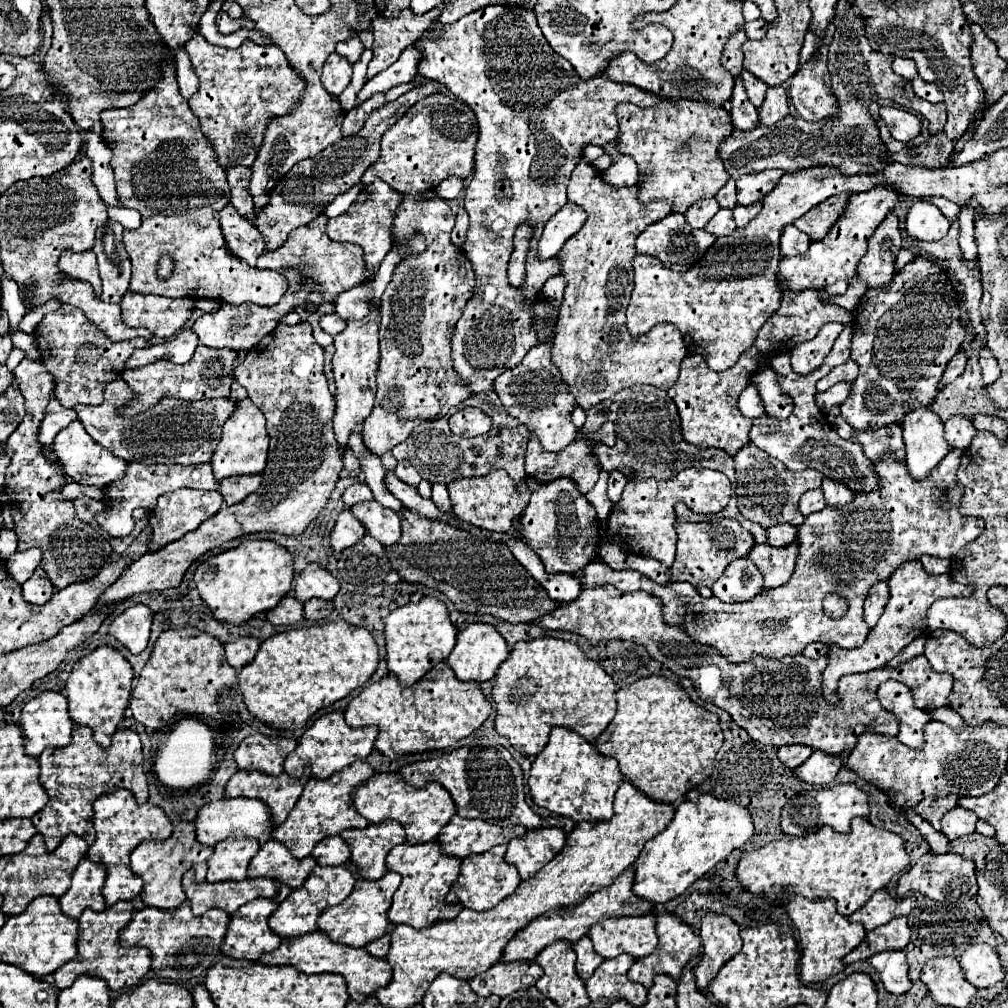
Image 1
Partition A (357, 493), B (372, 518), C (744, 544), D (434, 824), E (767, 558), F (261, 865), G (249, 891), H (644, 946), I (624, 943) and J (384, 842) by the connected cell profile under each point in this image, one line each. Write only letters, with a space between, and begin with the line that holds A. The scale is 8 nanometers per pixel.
A
B
C
D
E
F
G
H I
J

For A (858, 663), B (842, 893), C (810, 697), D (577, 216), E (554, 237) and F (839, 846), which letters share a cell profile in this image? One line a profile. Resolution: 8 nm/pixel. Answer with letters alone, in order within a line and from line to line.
A
B F
C
D E

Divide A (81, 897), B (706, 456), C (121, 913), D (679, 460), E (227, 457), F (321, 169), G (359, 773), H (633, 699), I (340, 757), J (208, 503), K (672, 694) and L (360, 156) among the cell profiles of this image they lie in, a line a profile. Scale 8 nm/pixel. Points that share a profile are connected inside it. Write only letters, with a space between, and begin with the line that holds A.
A
B D
C
E
F L
G
H K
I
J

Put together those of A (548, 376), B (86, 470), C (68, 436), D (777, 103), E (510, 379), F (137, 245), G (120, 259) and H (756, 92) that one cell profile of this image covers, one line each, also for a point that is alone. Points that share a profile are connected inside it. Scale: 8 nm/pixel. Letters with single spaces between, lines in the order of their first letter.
A E
B C
D
F
G
H

